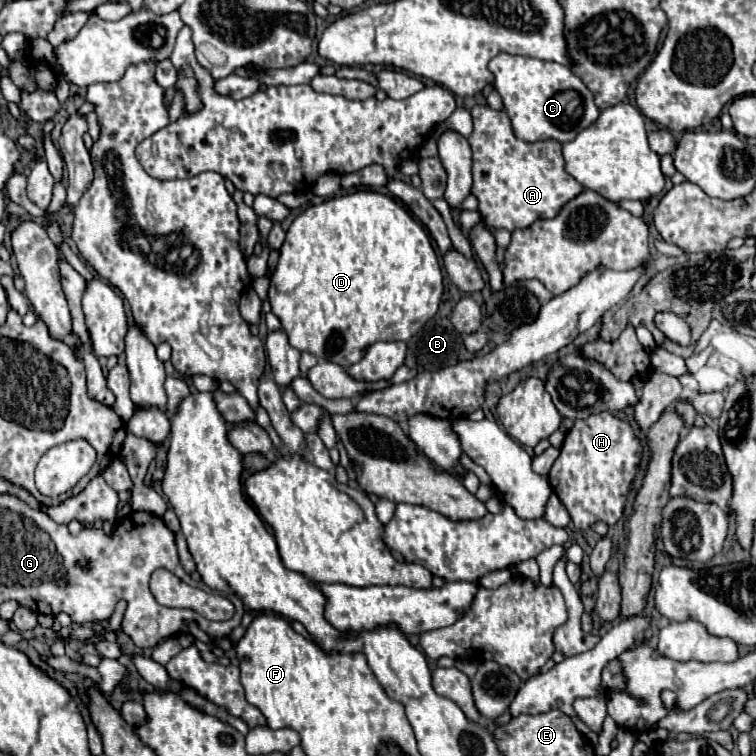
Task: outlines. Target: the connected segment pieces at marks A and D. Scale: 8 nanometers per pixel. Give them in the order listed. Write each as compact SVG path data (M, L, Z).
M476 105L470 113L474 119L474 131L468 137L474 151L472 195L478 199L476 211L482 217L482 223L470 231L470 243L490 275L490 289L500 291L504 283L496 261L496 239L490 229L514 231L530 227L538 219L552 219L570 199L582 193L582 185L564 171L562 145L558 141L526 143L518 139L512 133L506 111L494 111L488 105Z
M356 191L356 193L326 199L320 205L310 205L292 221L292 225L286 233L286 241L280 247L280 259L278 259L276 271L272 275L268 299L272 305L272 313L278 319L282 319L282 327L284 327L292 347L296 347L298 351L308 351L308 353L322 357L326 361L332 361L336 365L350 367L350 365L358 363L364 357L366 349L370 345L374 345L376 341L408 341L412 335L416 335L422 329L422 325L436 315L442 291L444 291L444 287L442 287L442 271L438 265L438 257L436 257L436 253L430 245L428 233L422 229L422 225L416 223L408 215L408 211L402 205L398 205L394 199L390 199L388 195L382 195L376 191Z

